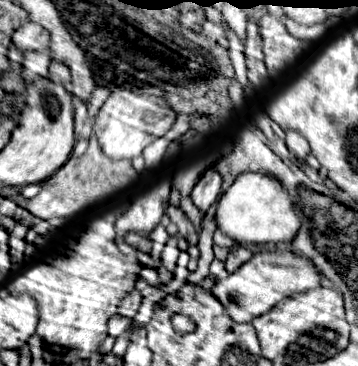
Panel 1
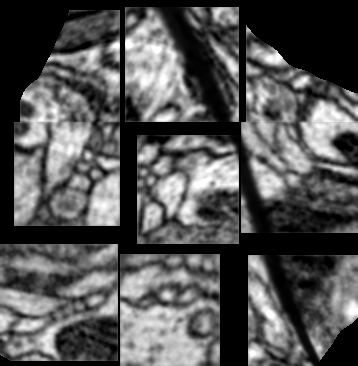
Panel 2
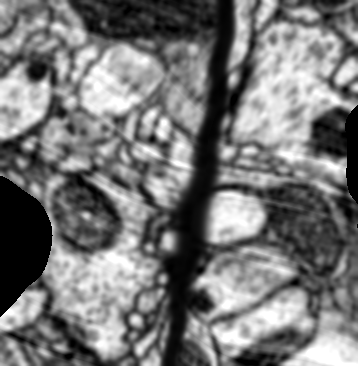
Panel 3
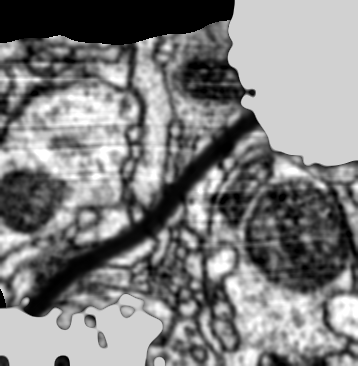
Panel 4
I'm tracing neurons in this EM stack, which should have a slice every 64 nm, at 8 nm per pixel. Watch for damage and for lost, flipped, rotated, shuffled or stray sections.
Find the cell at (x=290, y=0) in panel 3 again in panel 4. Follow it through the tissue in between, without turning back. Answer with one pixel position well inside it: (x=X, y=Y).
(x=39, y=62)

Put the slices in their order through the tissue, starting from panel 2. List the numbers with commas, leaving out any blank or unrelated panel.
2, 4, 1, 3

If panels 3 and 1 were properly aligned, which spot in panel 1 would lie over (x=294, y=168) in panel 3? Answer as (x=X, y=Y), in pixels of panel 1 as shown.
(x=337, y=182)

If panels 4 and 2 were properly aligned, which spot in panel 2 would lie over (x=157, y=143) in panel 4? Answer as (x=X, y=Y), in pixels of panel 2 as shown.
(x=186, y=274)

